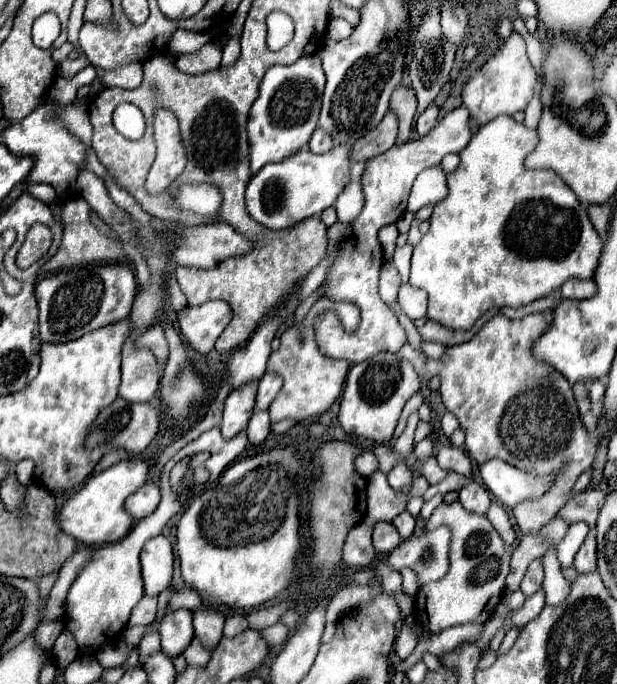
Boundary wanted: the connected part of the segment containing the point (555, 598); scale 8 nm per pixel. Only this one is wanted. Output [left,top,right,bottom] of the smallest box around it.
[542,545,570,607]

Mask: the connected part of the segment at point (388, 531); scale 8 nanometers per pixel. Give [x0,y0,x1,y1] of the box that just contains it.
[372,523,400,555]

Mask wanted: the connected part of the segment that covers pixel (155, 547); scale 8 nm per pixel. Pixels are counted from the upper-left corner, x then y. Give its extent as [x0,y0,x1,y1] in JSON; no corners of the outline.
[140,535,174,595]

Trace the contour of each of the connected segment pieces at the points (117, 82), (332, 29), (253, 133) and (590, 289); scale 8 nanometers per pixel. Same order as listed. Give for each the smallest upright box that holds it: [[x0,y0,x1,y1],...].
[[102,61,142,89],[326,19,352,41],[248,57,324,171],[560,279,596,299]]

